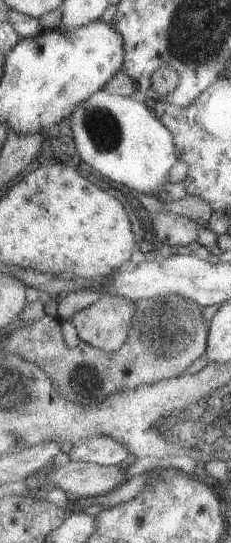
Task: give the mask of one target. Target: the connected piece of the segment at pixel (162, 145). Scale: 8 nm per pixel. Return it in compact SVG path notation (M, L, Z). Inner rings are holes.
M104 88L76 109L69 123L74 129L82 157L92 165L92 168L96 167L94 171L97 174L102 173L122 185L127 185L134 192L152 194L164 199L164 187L168 185L170 169L178 163L180 155L173 130L161 120L156 111L150 109L146 103L136 101L132 96L119 96Z

